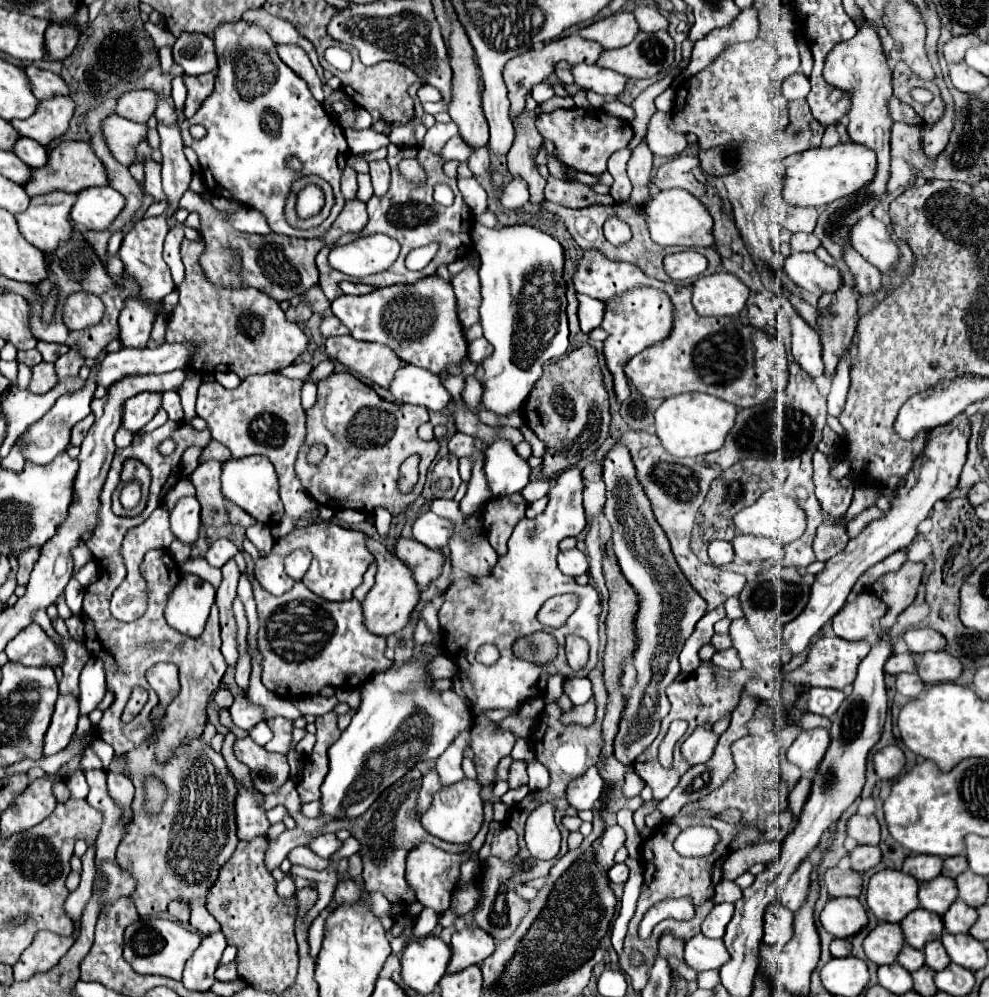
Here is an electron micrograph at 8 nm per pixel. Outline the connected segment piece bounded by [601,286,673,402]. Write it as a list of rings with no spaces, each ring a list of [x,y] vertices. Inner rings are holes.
[[[637,286],[637,288],[623,292],[621,296],[617,296],[617,300],[609,300],[605,304],[605,318],[601,322],[601,328],[609,332],[609,338],[605,340],[605,358],[607,358],[607,366],[615,380],[617,398],[621,402],[629,396],[627,376],[623,372],[625,364],[635,354],[645,350],[647,346],[657,344],[657,340],[663,340],[665,336],[669,336],[671,326],[673,326],[673,304],[671,304],[669,296],[657,288]]]

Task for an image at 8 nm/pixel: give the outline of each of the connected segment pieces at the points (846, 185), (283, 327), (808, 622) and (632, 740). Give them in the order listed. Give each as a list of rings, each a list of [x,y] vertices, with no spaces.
[[[845,142],[833,148],[811,148],[811,150],[805,150],[801,158],[787,168],[783,196],[791,204],[821,208],[829,202],[835,202],[843,196],[849,196],[861,190],[865,184],[869,184],[869,180],[873,180],[877,172],[875,168],[877,168],[877,158],[873,150],[861,144]]]
[[[183,240],[181,244],[185,280],[177,286],[179,304],[169,316],[165,340],[195,342],[199,346],[197,374],[235,372],[239,378],[247,378],[251,374],[283,370],[293,364],[309,344],[305,332],[297,324],[287,322],[279,304],[255,288],[215,288],[199,266],[199,256],[203,250],[203,242]]]
[[[965,412],[955,416],[949,424],[931,430],[925,450],[915,460],[913,470],[903,480],[905,484],[887,494],[891,498],[891,510],[885,512],[883,518],[873,520],[857,538],[849,540],[845,550],[833,556],[833,560],[827,560],[825,570],[817,574],[811,588],[811,598],[805,610],[795,620],[791,620],[783,632],[783,638],[793,654],[803,652],[809,640],[835,616],[835,612],[843,608],[853,584],[859,580],[859,576],[865,570],[869,570],[889,554],[901,548],[907,548],[913,542],[913,538],[917,536],[917,526],[929,516],[929,510],[933,508],[933,504],[941,498],[947,498],[951,490],[957,486],[961,468],[967,458],[969,438],[971,438],[971,422]]]
[[[615,444],[607,452],[603,480],[607,484],[607,502],[603,512],[613,526],[613,552],[619,560],[621,572],[641,598],[635,620],[639,646],[633,656],[639,682],[631,692],[627,692],[627,706],[615,736],[613,754],[619,762],[631,764],[655,740],[661,718],[669,712],[665,688],[681,670],[679,652],[685,640],[693,634],[699,618],[705,614],[705,600],[689,588],[689,582],[681,574],[669,542],[665,540],[665,532],[657,528],[657,520],[653,520],[649,498],[637,482],[631,456],[621,444]]]

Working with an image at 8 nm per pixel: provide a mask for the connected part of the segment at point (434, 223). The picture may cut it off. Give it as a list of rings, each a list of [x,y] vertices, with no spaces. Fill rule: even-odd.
[[[389,144],[389,154],[387,154],[387,162],[391,166],[391,188],[387,190],[385,196],[373,196],[369,202],[367,202],[367,212],[369,212],[369,224],[365,226],[363,230],[363,236],[365,234],[375,234],[375,232],[385,232],[387,236],[395,238],[399,244],[401,244],[401,254],[399,258],[395,260],[395,264],[391,268],[387,268],[385,272],[379,272],[379,274],[371,274],[371,276],[365,276],[361,280],[356,279],[343,272],[337,272],[333,270],[328,262],[328,255],[332,250],[332,246],[325,246],[319,254],[317,254],[317,268],[319,268],[319,282],[323,284],[323,292],[325,296],[332,302],[337,296],[342,294],[339,288],[339,282],[344,280],[373,284],[373,286],[391,286],[391,284],[413,284],[417,280],[423,280],[431,274],[437,272],[437,268],[441,264],[451,264],[455,260],[459,260],[465,250],[471,250],[471,210],[469,206],[465,204],[461,192],[457,190],[457,184],[455,180],[451,180],[445,172],[443,172],[443,162],[437,154],[421,148],[421,146],[415,146],[415,148],[399,148],[395,144]],[[403,158],[415,158],[425,174],[427,174],[427,180],[423,184],[411,184],[407,182],[401,174],[399,174],[399,168],[397,164],[403,160]],[[437,182],[445,182],[453,188],[455,192],[455,202],[453,206],[441,206],[433,200],[433,186]],[[431,242],[437,242],[439,244],[439,250],[437,250],[437,256],[431,260],[429,266],[425,266],[421,272],[411,272],[405,268],[405,256],[413,250],[413,248],[419,248],[419,246],[425,246],[425,244],[431,244]]]

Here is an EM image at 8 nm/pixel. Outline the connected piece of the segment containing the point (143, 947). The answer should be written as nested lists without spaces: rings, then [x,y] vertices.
[[[141,918],[125,930],[125,960],[137,974],[157,974],[173,980],[181,980],[181,972],[191,954],[199,948],[201,934],[187,930],[179,922],[165,918]]]

